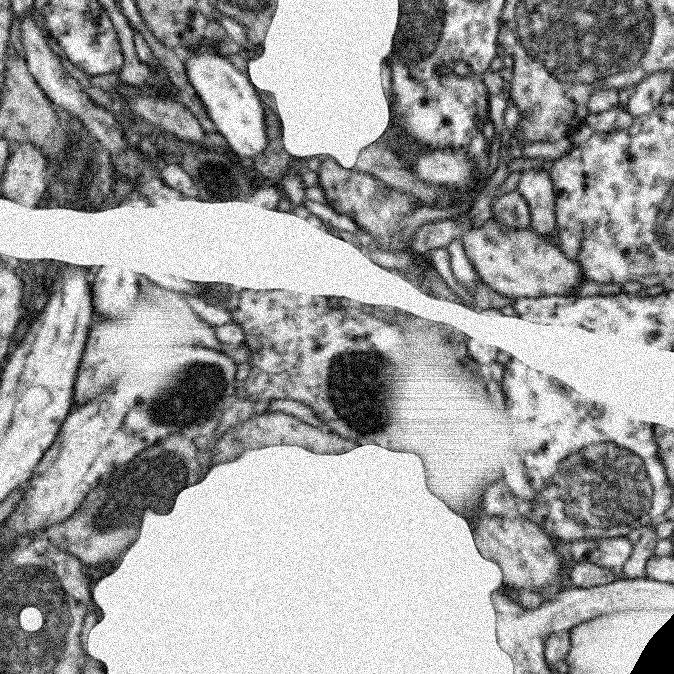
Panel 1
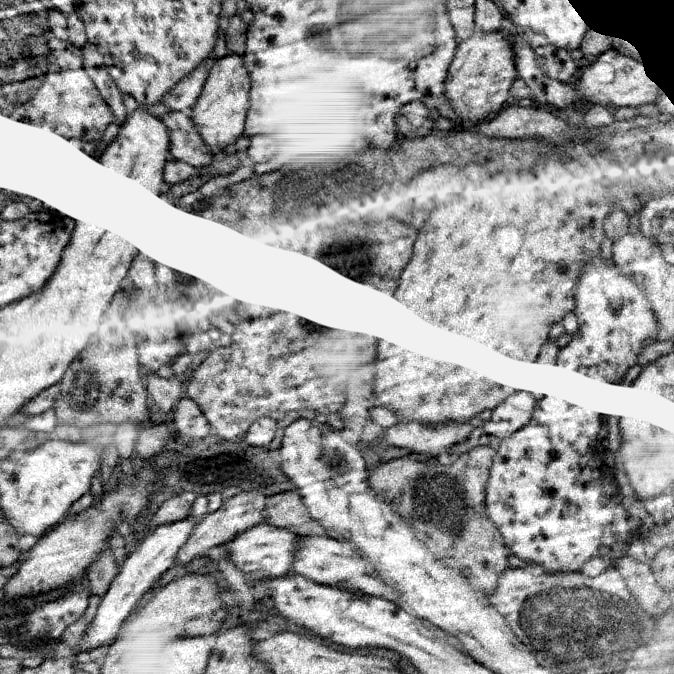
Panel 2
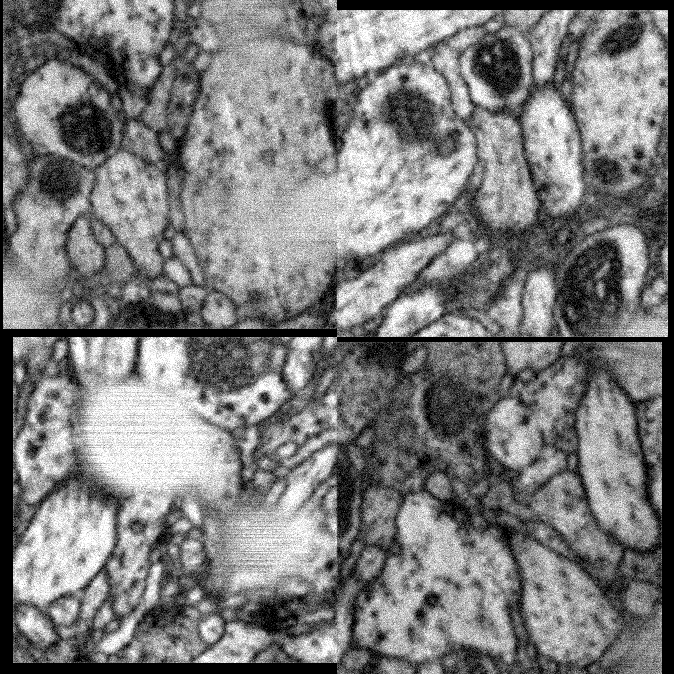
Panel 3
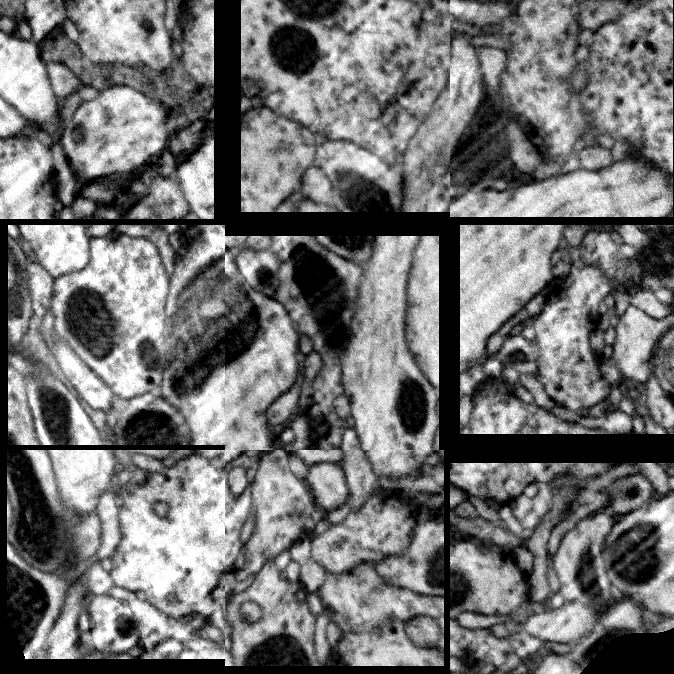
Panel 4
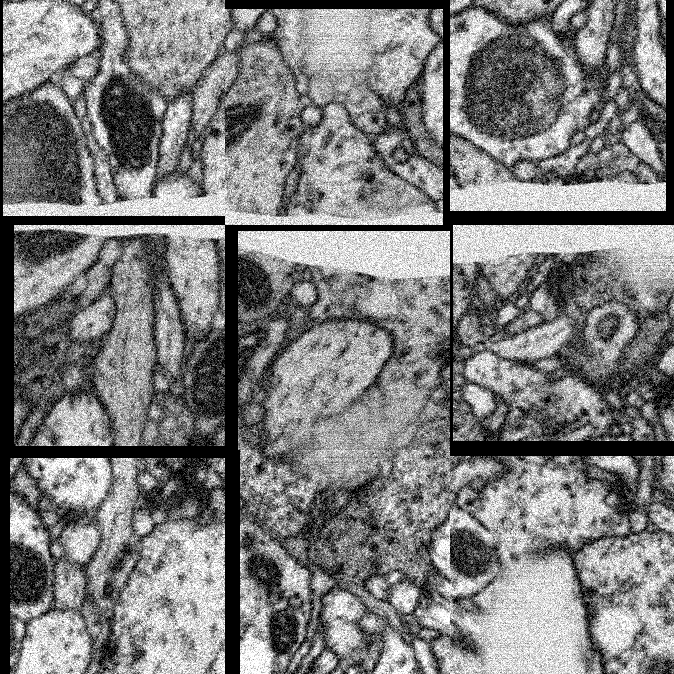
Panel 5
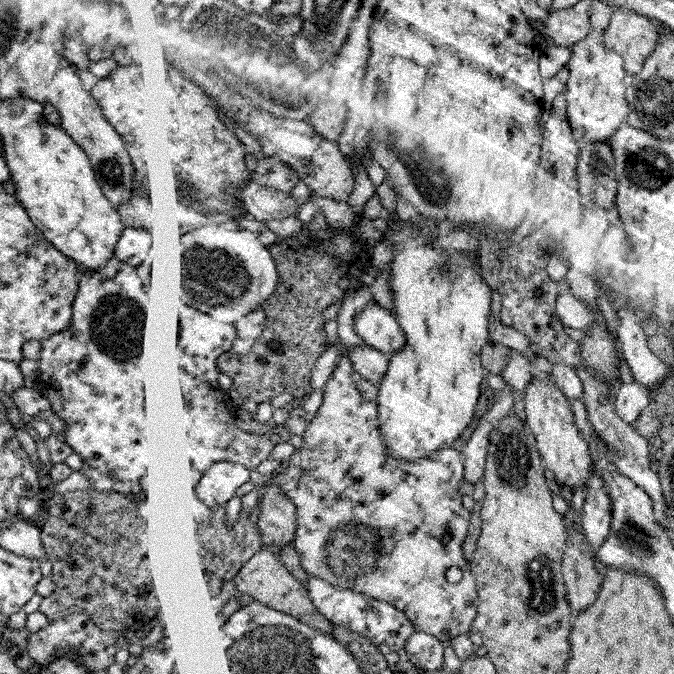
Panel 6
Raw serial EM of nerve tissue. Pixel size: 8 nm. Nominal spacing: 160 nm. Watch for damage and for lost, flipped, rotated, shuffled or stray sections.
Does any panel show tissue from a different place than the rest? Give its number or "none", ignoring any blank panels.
4

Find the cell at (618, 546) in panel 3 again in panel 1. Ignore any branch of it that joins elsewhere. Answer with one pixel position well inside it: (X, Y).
(524, 265)

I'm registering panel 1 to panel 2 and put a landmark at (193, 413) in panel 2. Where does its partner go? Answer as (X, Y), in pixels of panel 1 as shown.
(278, 204)

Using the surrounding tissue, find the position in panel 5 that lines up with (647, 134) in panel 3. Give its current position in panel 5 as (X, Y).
(268, 201)

